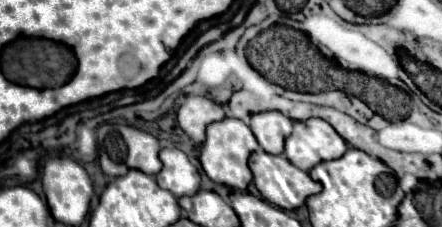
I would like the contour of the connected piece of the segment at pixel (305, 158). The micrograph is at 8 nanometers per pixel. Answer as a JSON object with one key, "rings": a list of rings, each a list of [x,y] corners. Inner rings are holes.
{"rings":[[[321,118],[293,122],[293,132],[285,138],[285,156],[291,164],[305,172],[309,172],[319,162],[341,158],[345,150],[347,144],[343,138],[339,138],[333,126]]]}

